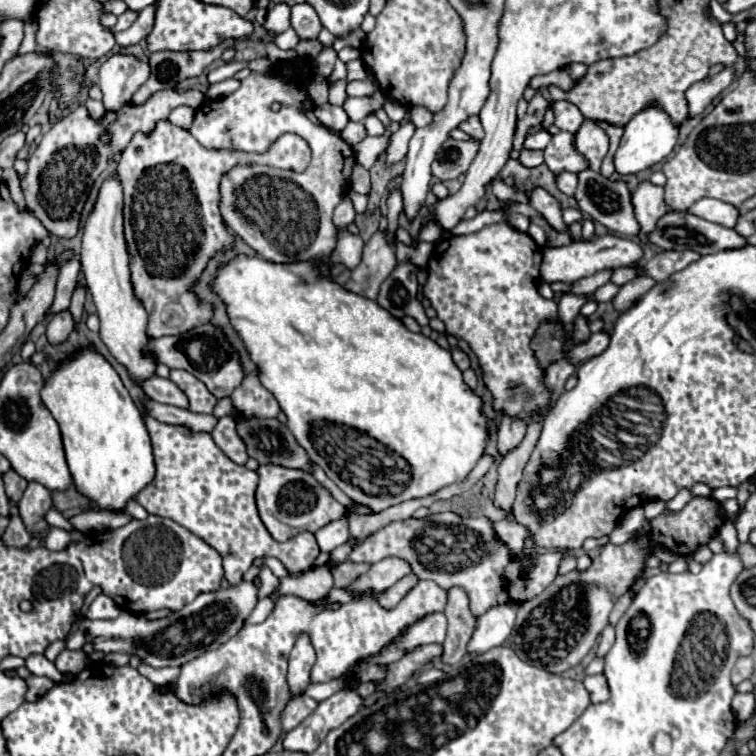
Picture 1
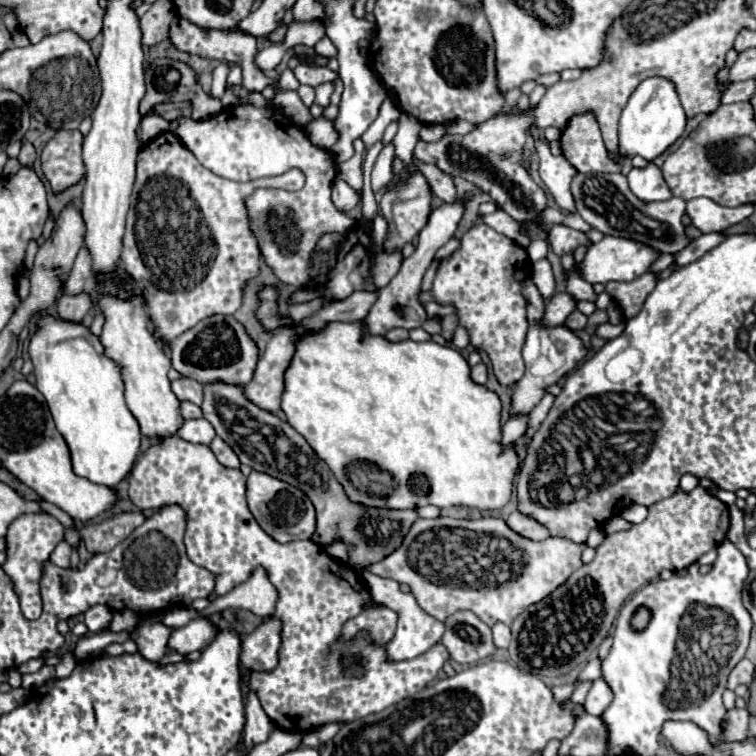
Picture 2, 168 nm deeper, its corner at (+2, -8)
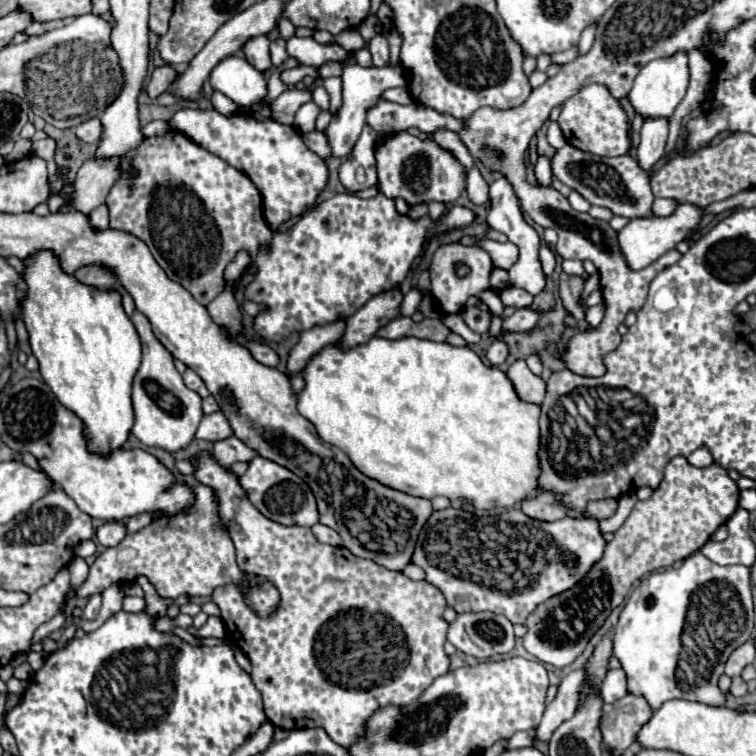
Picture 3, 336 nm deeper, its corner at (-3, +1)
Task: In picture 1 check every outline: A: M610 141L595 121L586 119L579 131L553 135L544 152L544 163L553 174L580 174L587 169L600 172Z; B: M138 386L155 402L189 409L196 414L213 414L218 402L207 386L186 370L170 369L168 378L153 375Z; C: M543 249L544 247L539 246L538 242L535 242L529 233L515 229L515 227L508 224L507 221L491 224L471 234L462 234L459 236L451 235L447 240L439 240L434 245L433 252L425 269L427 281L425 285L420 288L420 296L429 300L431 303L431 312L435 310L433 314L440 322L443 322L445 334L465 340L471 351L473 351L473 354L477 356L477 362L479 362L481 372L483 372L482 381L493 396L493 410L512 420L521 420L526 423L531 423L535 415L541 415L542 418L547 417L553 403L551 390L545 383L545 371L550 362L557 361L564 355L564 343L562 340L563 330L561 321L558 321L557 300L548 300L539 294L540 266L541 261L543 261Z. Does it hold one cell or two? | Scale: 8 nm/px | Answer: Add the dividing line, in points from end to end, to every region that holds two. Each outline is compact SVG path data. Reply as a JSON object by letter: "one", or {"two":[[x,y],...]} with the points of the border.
{"A":{"two":[[574,132],[574,147],[585,158],[590,168]]},"B":{"two":[[168,376],[186,397],[188,408]]},"C":{"two":[[558,321],[544,323],[536,331],[531,341],[531,346],[538,362],[545,369]]}}

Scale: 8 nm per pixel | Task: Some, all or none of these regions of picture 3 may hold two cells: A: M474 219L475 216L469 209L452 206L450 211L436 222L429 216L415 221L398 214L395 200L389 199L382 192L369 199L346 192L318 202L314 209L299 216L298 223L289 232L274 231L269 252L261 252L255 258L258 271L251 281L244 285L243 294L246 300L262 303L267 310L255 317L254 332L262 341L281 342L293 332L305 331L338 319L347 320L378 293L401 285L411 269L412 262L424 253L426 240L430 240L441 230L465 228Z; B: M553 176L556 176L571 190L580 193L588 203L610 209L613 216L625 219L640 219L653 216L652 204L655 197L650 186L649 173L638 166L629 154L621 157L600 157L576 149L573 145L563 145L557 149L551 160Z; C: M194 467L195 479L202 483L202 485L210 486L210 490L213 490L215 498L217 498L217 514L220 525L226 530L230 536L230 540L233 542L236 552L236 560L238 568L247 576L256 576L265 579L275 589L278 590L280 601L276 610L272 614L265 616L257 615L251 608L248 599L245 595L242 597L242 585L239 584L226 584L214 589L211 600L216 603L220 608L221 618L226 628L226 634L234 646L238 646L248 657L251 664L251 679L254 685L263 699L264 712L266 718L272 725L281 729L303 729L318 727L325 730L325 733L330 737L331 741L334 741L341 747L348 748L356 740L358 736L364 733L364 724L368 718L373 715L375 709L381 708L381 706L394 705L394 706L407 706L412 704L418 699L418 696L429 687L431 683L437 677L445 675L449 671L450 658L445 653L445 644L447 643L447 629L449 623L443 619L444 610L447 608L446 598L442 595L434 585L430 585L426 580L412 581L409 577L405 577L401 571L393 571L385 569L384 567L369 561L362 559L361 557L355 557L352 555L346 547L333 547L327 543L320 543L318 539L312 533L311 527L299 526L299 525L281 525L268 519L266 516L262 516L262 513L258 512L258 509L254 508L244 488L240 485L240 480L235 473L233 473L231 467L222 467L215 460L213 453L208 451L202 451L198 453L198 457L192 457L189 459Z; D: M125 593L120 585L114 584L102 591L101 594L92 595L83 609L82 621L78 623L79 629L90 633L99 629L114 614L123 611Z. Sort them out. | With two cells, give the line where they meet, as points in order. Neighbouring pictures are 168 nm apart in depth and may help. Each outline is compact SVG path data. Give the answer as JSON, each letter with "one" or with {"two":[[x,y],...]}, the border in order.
{"A":"one","B":"one","C":"one","D":{"two":[[101,594],[101,604],[96,616],[93,619],[82,619]]}}

